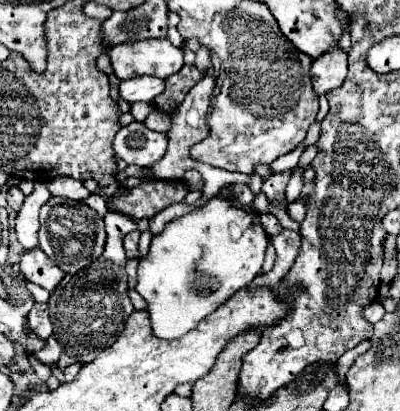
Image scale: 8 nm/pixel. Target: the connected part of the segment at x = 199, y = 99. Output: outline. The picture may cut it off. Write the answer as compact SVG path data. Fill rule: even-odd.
M204 75L204 79L190 89L190 93L182 101L182 105L172 115L172 127L168 131L168 137L170 137L168 151L166 151L166 155L158 163L152 165L152 171L154 171L152 177L154 179L160 179L160 181L180 181L182 175L190 169L190 161L192 161L190 147L196 145L198 141L202 141L208 135L206 113L208 113L208 101L212 97L212 89L214 89L214 79Z

